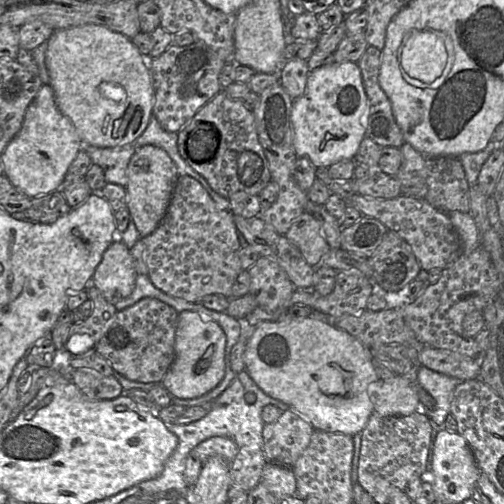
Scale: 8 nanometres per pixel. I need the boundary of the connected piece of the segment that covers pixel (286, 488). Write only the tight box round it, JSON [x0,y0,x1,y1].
[260,462,297,500]

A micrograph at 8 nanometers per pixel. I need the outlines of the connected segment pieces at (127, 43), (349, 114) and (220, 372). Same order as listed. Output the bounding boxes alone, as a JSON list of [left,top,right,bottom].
[[45,24,154,148],[291,62,369,169],[161,311,226,399]]

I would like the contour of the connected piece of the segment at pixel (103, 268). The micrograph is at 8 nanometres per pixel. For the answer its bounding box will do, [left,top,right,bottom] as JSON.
[90,238,136,305]

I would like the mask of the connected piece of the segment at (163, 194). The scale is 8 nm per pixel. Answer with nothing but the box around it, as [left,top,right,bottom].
[127,145,177,238]

